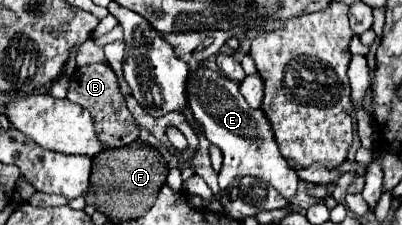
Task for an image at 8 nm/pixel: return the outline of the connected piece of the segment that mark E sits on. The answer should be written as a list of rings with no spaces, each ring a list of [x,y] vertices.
[[[194,70],[190,74],[190,84],[186,84],[186,100],[190,100],[188,108],[192,110],[192,116],[202,134],[224,154],[224,166],[218,174],[220,190],[224,190],[234,178],[254,176],[272,184],[286,200],[294,196],[298,174],[282,158],[272,136],[272,128],[262,110],[254,110],[246,104],[244,96],[238,90],[238,82],[212,70]]]

